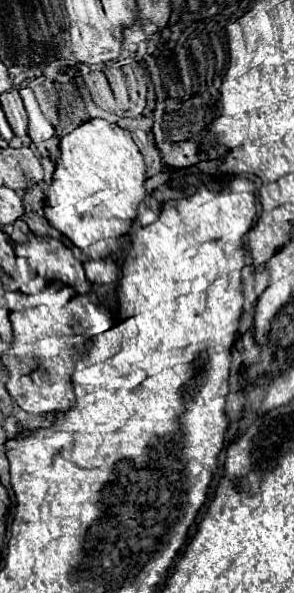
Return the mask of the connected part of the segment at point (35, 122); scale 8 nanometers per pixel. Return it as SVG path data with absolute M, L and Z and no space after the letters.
M19 89L21 93L21 99L25 103L25 109L27 109L27 115L29 115L29 137L33 139L33 143L41 143L49 137L53 137L55 129L53 125L43 117L39 105L37 105L37 99L33 95L31 89Z

